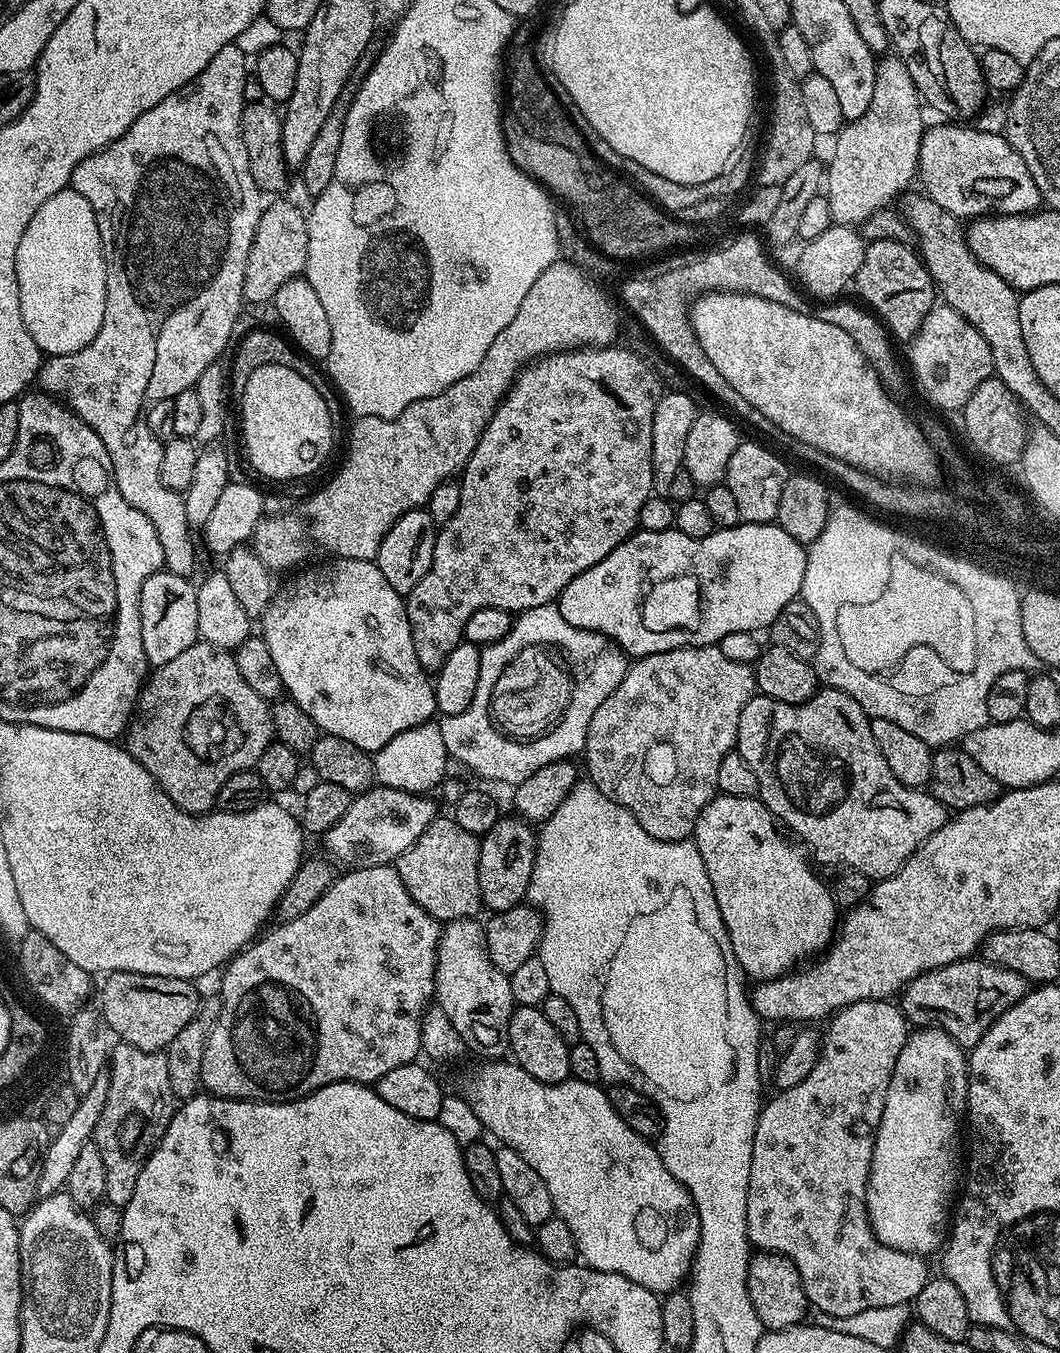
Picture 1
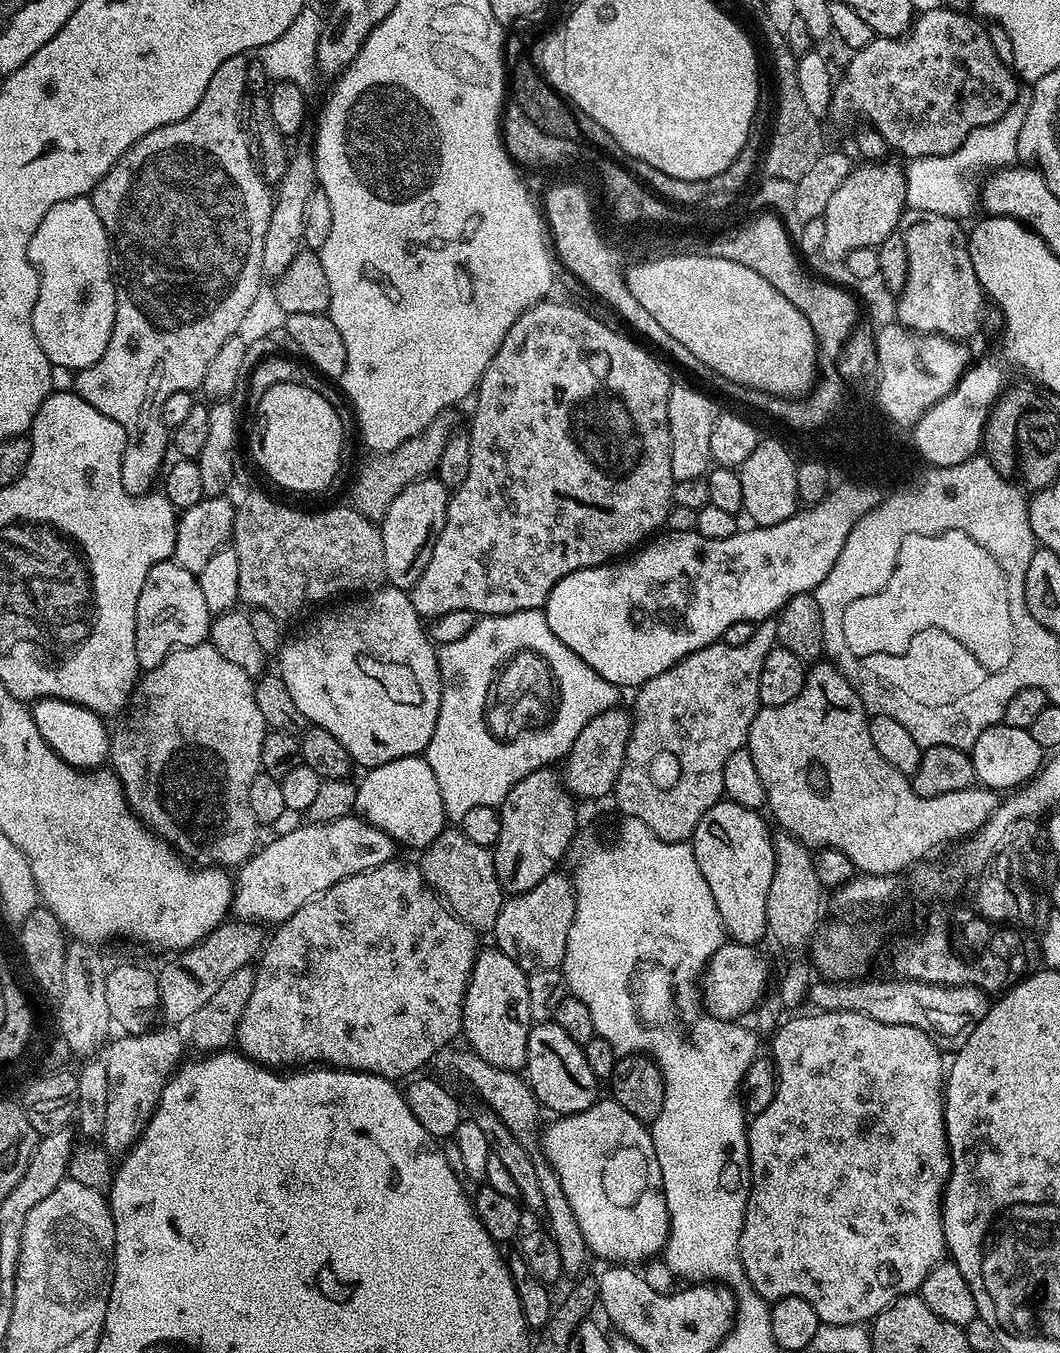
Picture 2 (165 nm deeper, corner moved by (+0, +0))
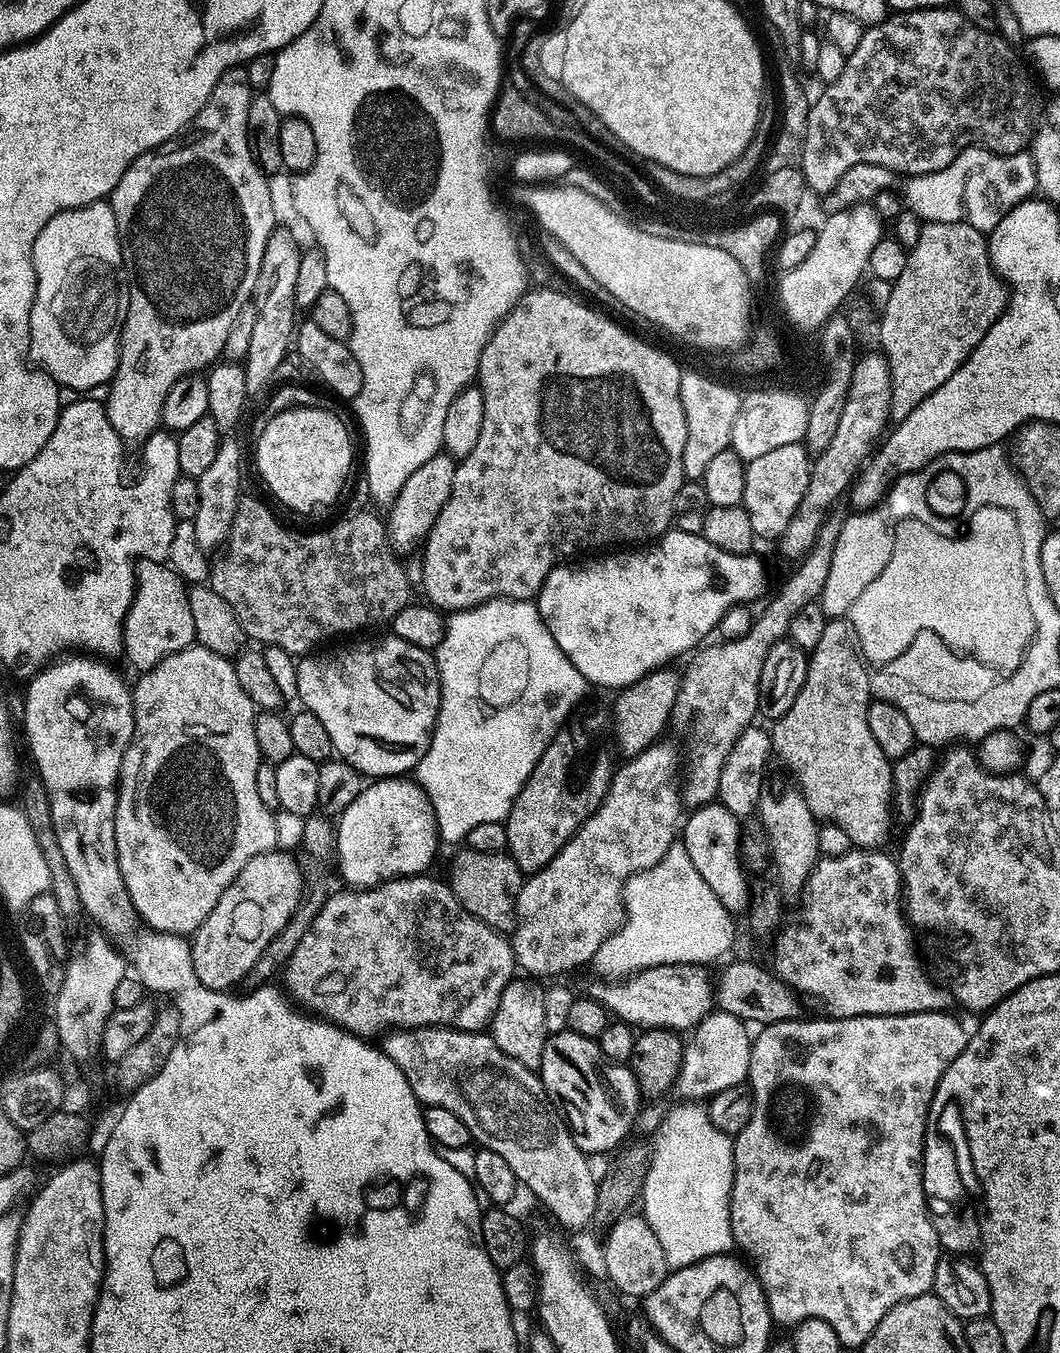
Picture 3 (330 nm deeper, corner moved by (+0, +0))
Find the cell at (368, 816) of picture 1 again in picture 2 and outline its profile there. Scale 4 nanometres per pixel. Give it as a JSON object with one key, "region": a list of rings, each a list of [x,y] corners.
{"region":[[[356,814],[325,824],[304,822],[290,830],[290,834],[269,841],[264,849],[254,851],[239,865],[240,873],[235,873],[230,912],[237,921],[279,926],[303,904],[330,890],[330,886],[348,876],[382,866],[398,851],[395,840]]]}

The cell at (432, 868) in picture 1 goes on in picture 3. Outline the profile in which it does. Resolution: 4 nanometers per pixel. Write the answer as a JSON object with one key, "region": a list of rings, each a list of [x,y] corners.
{"region":[[[467,846],[460,850],[446,875],[452,893],[465,910],[474,914],[474,918],[486,922],[486,926],[495,928],[501,934],[511,934],[516,929],[516,899],[525,881],[520,867],[504,852],[482,854]]]}

